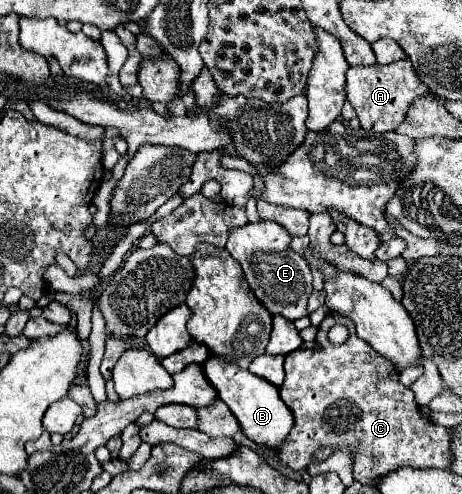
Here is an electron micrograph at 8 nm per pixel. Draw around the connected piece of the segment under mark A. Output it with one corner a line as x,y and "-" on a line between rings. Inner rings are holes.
409,59
395,61
389,65
371,65
371,67
349,67
347,69
347,83
345,83
345,95
347,101
355,107
357,119
365,131
373,133
385,133
397,129
397,125
405,119
405,113
417,95
425,95
425,85
421,85
421,79
417,77
413,65
409,65

